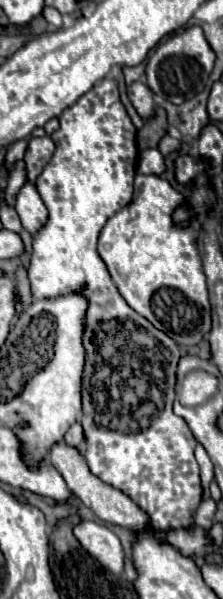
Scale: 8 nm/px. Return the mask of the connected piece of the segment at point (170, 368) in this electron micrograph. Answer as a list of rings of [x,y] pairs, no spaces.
[[[104,78],[92,86],[74,106],[66,108],[60,116],[60,128],[50,136],[56,144],[52,160],[46,164],[38,178],[38,194],[48,208],[46,226],[34,236],[32,260],[30,260],[30,288],[36,298],[56,298],[72,290],[84,290],[90,300],[86,314],[86,366],[82,386],[82,426],[88,438],[86,460],[90,472],[120,488],[140,508],[144,508],[156,530],[192,526],[194,510],[200,504],[200,468],[194,458],[196,440],[188,424],[174,416],[174,386],[176,386],[176,364],[180,350],[174,340],[156,330],[144,316],[134,312],[114,286],[110,272],[96,250],[98,234],[106,220],[132,200],[132,184],[136,176],[136,126],[132,124],[124,104],[120,102],[118,84],[114,78]]]

